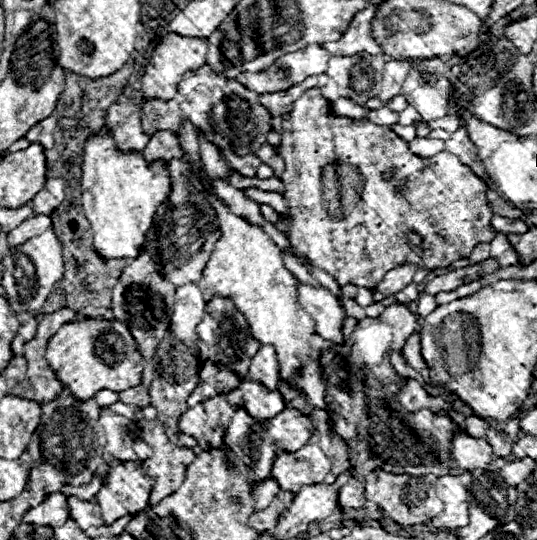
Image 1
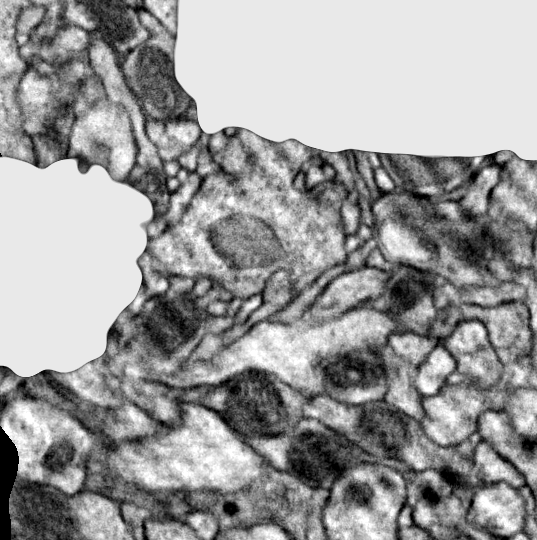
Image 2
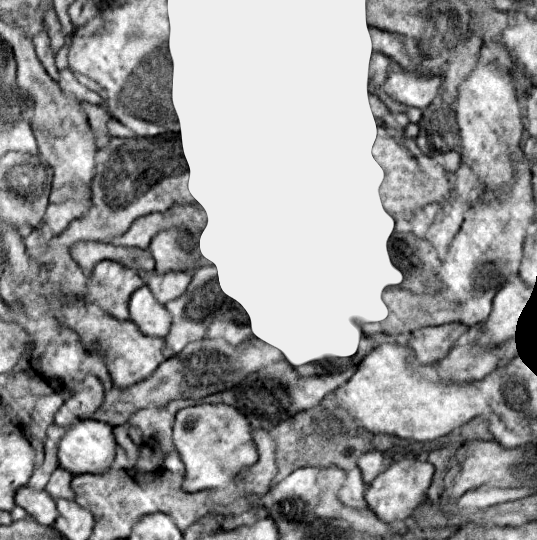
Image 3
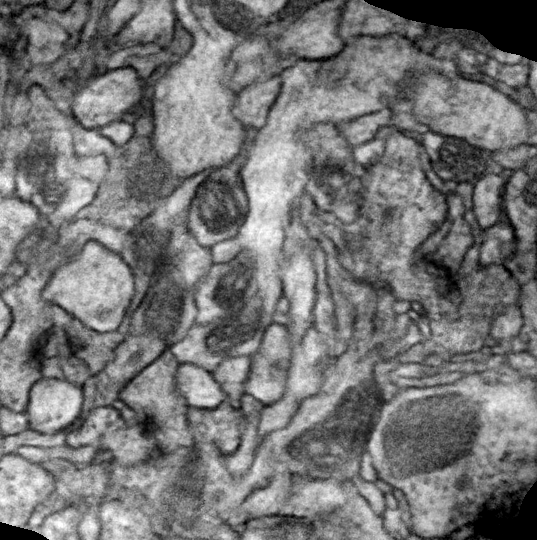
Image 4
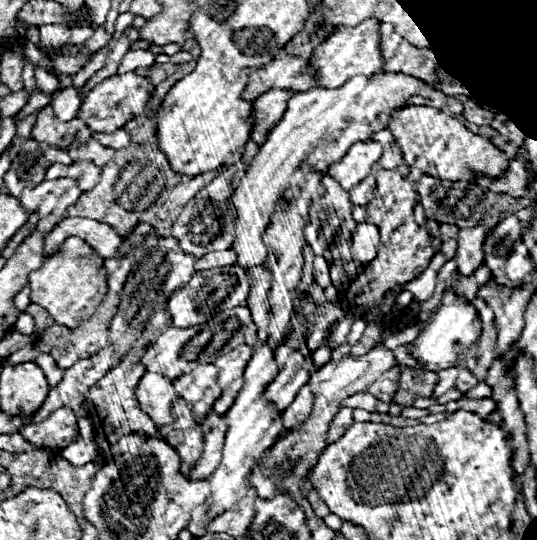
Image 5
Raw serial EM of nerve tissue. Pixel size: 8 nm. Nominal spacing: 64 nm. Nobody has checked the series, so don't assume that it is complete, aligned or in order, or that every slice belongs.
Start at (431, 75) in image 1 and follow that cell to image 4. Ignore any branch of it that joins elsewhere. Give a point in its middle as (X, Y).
(486, 201)

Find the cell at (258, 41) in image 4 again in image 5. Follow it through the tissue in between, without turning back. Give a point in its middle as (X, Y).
(291, 73)

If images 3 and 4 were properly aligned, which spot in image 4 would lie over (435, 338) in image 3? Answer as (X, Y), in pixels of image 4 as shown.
(257, 105)

